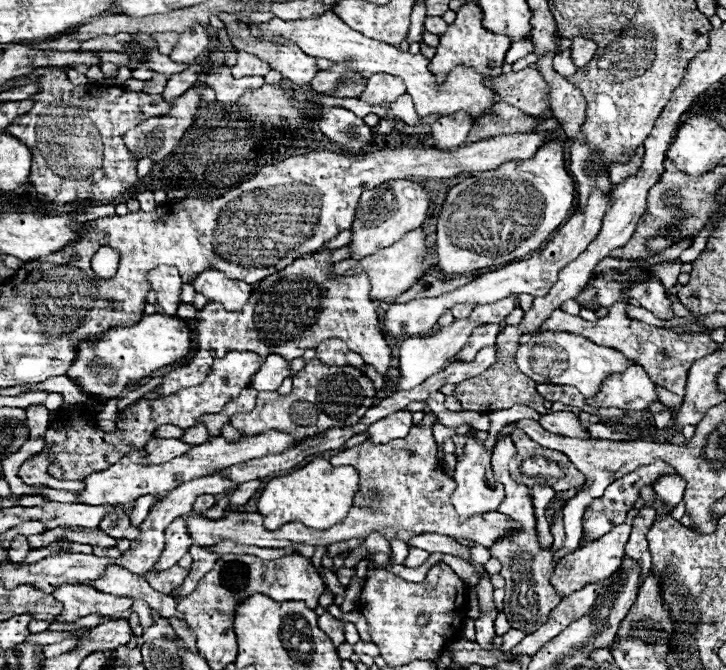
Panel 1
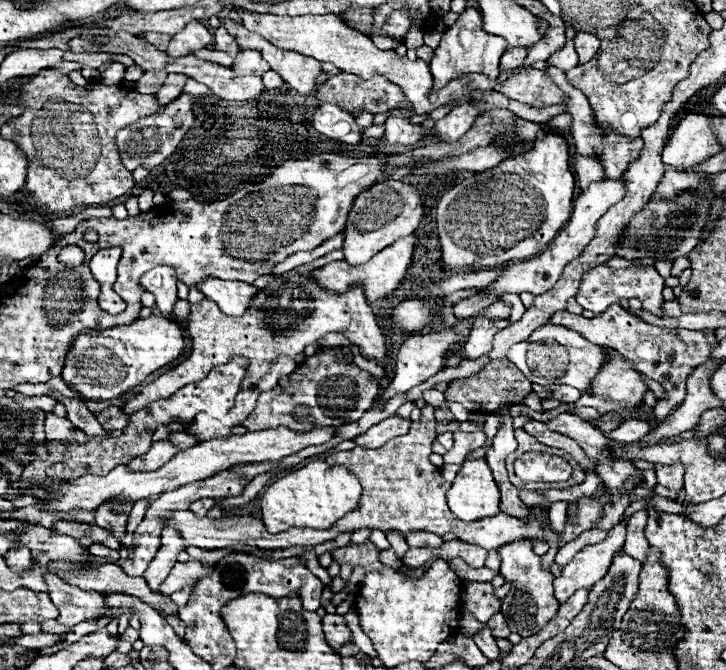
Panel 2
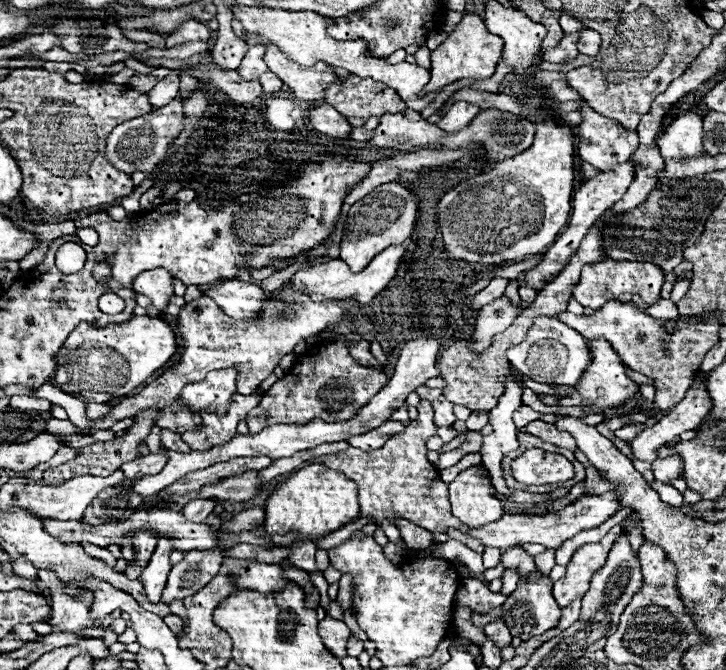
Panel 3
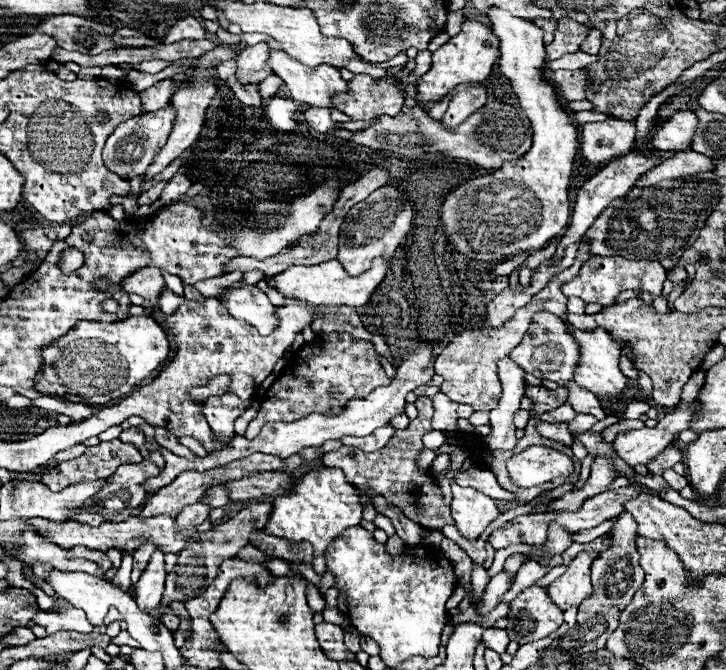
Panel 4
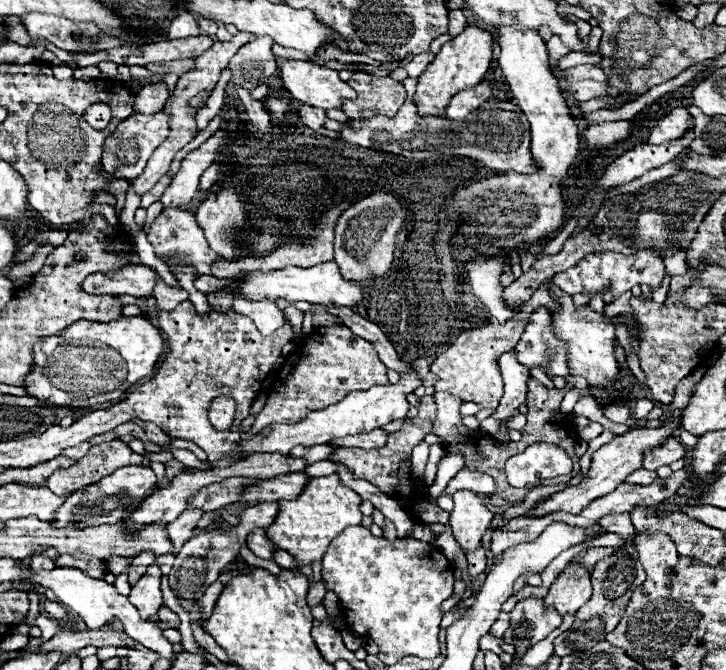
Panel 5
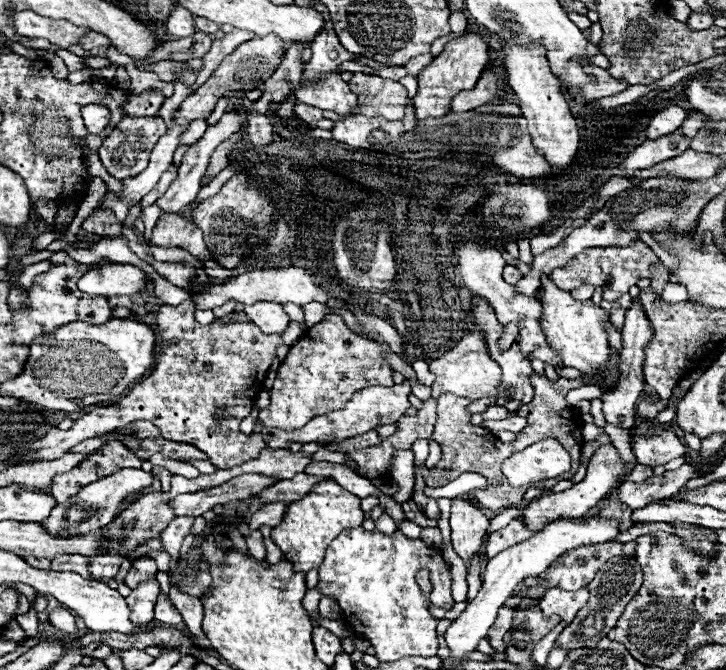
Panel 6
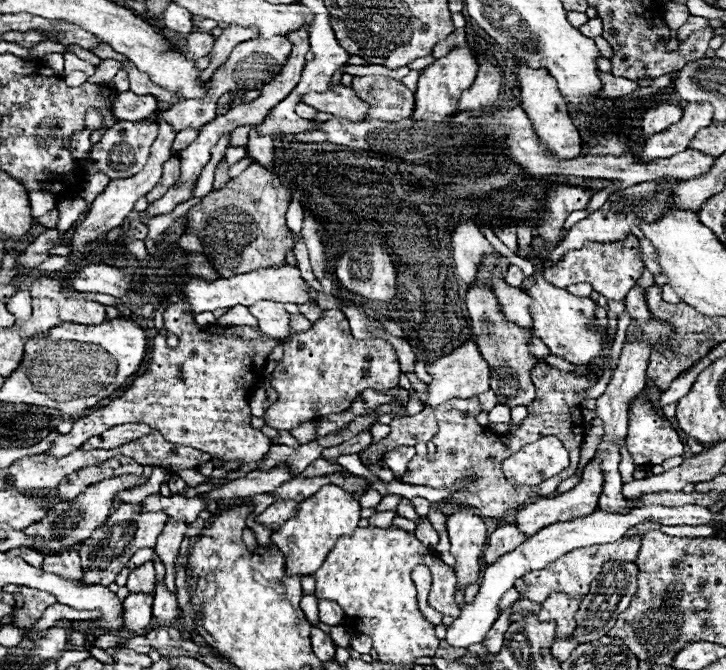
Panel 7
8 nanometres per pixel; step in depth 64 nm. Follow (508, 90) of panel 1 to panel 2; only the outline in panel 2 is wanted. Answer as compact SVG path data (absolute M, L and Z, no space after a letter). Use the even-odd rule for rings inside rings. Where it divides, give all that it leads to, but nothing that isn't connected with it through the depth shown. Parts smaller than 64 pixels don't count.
M534 68L514 74L512 78L499 84L498 91L508 96L510 100L528 104L532 108L546 108L546 106L558 104L564 98L564 94L550 80L550 76Z

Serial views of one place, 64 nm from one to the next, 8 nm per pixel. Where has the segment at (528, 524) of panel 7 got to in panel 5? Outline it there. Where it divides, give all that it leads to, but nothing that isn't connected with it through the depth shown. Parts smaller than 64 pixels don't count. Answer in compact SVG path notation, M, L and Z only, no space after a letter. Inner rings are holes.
M670 418L666 420L660 428L632 428L622 436L616 436L610 444L604 444L598 452L594 452L592 456L592 466L588 476L578 484L578 486L570 486L566 490L562 490L560 494L552 494L548 500L540 502L536 506L536 510L532 510L532 516L546 516L552 512L570 512L570 514L580 514L584 510L584 506L588 506L592 500L610 494L618 484L624 482L624 478L628 474L632 474L634 470L638 470L642 466L642 454L646 450L654 450L656 446L662 446L664 440L668 440L670 436L674 436L674 432L680 430L680 418Z

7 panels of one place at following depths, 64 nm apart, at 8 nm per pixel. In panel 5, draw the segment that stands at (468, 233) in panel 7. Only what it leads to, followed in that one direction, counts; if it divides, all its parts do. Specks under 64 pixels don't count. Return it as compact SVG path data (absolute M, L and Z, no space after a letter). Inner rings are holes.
M478 258L466 264L468 282L472 284L474 294L490 308L490 314L496 322L506 322L512 318L518 308L506 308L502 302L502 286L500 286L500 274L502 274L502 262L504 258ZM538 308L532 312L530 322L526 326L526 334L522 334L518 346L514 348L514 354L516 360L528 370L538 366L548 376L566 378L570 374L568 348L556 336L550 310L546 308Z

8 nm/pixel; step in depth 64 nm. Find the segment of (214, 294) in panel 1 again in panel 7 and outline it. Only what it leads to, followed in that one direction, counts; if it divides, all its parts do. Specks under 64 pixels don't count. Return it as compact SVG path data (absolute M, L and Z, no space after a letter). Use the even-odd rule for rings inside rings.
M256 302L256 306L248 308L250 314L258 320L258 326L264 334L282 340L290 330L290 314L282 304L276 302Z

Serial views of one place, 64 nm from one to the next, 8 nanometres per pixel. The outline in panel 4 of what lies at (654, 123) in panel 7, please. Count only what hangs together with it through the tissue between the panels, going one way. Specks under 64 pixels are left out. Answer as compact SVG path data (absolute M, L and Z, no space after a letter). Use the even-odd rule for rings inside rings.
M690 110L676 112L668 122L664 122L652 138L652 144L656 150L662 152L684 152L690 148L690 144L696 138L696 128L698 128L698 118Z

